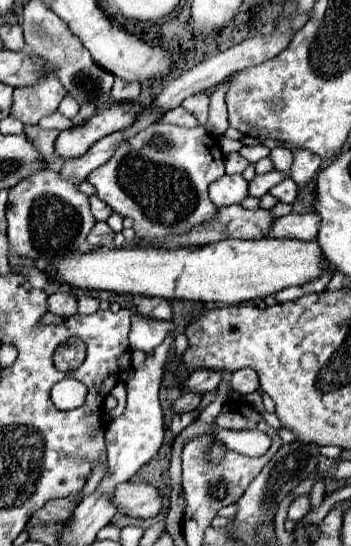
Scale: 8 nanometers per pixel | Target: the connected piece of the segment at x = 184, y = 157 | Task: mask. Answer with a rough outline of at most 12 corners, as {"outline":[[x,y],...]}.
{"outline":[[152,123],[86,181],[138,237],[216,215],[224,155]]}

